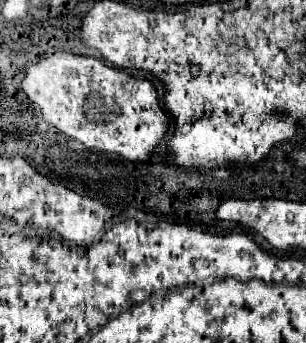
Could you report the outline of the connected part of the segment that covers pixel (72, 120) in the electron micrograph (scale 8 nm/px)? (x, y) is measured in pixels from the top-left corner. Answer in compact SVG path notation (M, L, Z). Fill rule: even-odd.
M55 52L49 58L43 58L37 64L31 64L21 82L21 90L27 98L39 106L43 120L55 126L59 132L67 134L73 140L83 142L87 148L97 148L105 152L119 154L129 160L145 162L157 142L165 136L167 116L157 104L157 90L149 80L135 80L119 68L103 64L103 60L91 56L77 56L71 52Z

